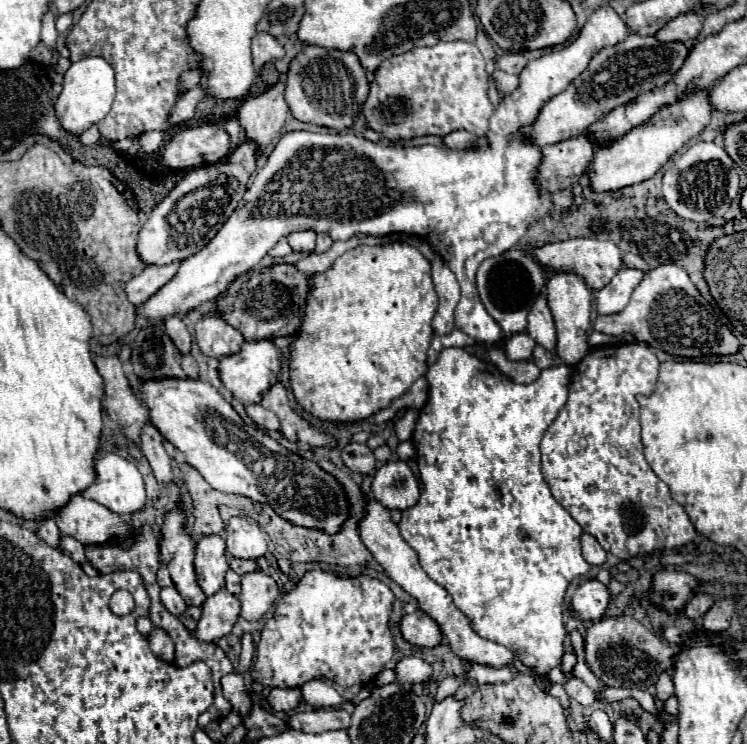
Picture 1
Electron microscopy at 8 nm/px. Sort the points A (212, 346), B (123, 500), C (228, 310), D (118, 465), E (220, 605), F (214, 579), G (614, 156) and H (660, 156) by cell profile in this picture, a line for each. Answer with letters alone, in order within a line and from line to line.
A
B D
C
E
F
G H

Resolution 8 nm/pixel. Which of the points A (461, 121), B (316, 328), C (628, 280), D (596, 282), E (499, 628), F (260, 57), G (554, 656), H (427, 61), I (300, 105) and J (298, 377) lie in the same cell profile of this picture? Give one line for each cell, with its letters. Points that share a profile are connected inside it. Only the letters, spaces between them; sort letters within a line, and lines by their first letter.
A H
B J
C
D
E G
F
I

